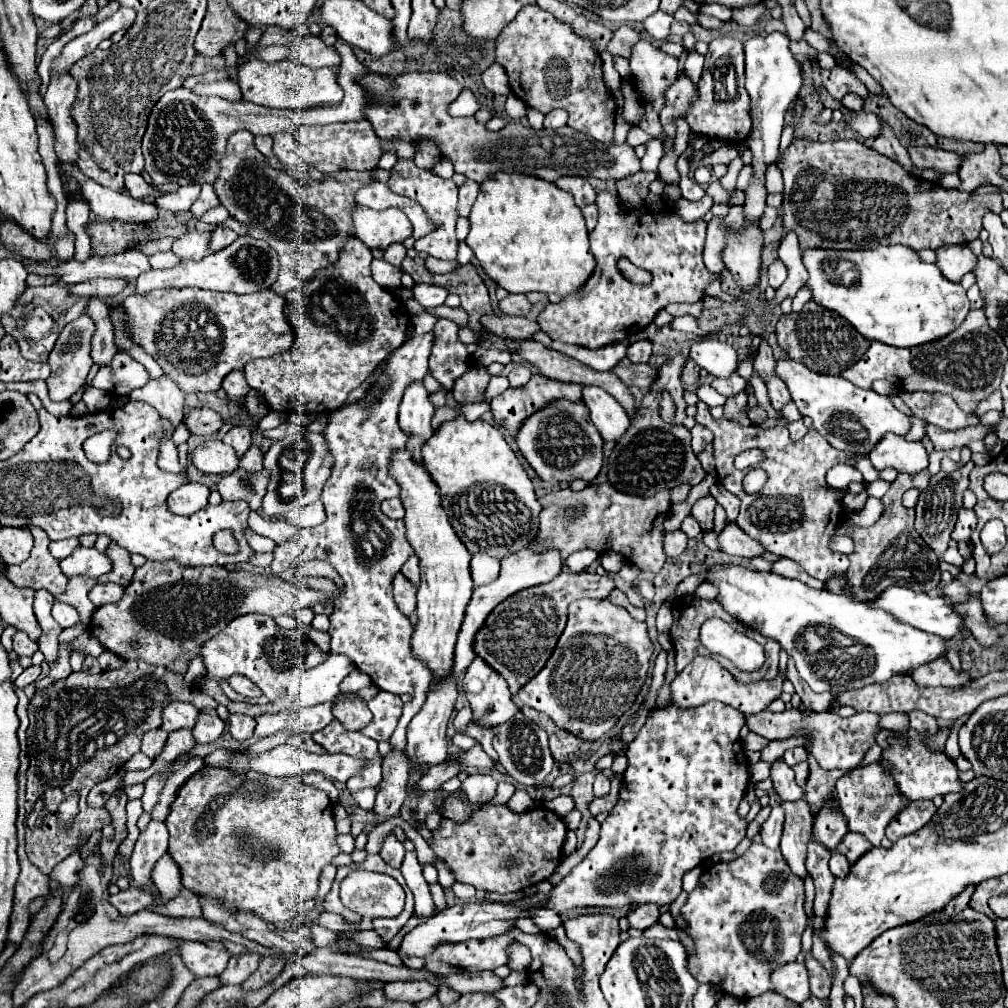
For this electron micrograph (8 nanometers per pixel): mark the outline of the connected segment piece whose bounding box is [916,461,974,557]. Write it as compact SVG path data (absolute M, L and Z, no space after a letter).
M970 461L968 465L964 465L962 469L958 469L954 473L940 471L938 475L930 477L928 487L920 493L920 499L916 505L916 531L920 533L924 543L930 549L934 549L934 553L938 557L948 549L950 533L954 531L954 525L958 521L958 511L962 509L962 495L968 489L968 473L972 467L974 467L974 463Z

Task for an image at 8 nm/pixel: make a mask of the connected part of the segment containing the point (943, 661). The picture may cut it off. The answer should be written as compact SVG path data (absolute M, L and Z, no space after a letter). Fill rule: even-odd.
M946 657L934 659L932 663L924 663L924 667L912 671L910 675L912 675L914 683L922 685L922 687L936 687L936 685L962 687L972 681L966 673L956 673Z

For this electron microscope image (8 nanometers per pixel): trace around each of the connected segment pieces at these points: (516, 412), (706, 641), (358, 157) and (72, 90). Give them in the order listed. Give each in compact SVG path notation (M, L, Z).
M536 373L524 387L508 387L502 395L494 397L490 405L494 419L502 419L504 429L514 437L524 425L524 419L536 411L542 411L548 403L554 403L556 399L580 401L580 389L580 385L554 381Z
M719 618L708 619L702 625L702 629L700 629L700 641L711 653L730 659L740 671L758 671L764 665L764 661L766 661L762 645L758 645L754 639L746 637L744 633L734 631L728 623L724 623Z
M350 121L350 123L334 123L334 125L318 125L318 127L302 125L296 131L296 141L304 157L304 163L314 165L322 173L332 173L340 169L368 171L378 165L382 155L378 137L368 121Z
M66 71L64 75L52 75L44 95L44 105L56 133L56 155L60 161L76 161L80 151L78 129L72 117L76 91L78 83L72 81L70 71Z

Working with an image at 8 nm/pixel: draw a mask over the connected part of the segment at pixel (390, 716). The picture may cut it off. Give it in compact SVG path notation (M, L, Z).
M380 691L372 701L368 701L368 709L374 717L372 723L366 729L362 729L362 733L376 741L390 739L402 715L402 699L394 693Z

